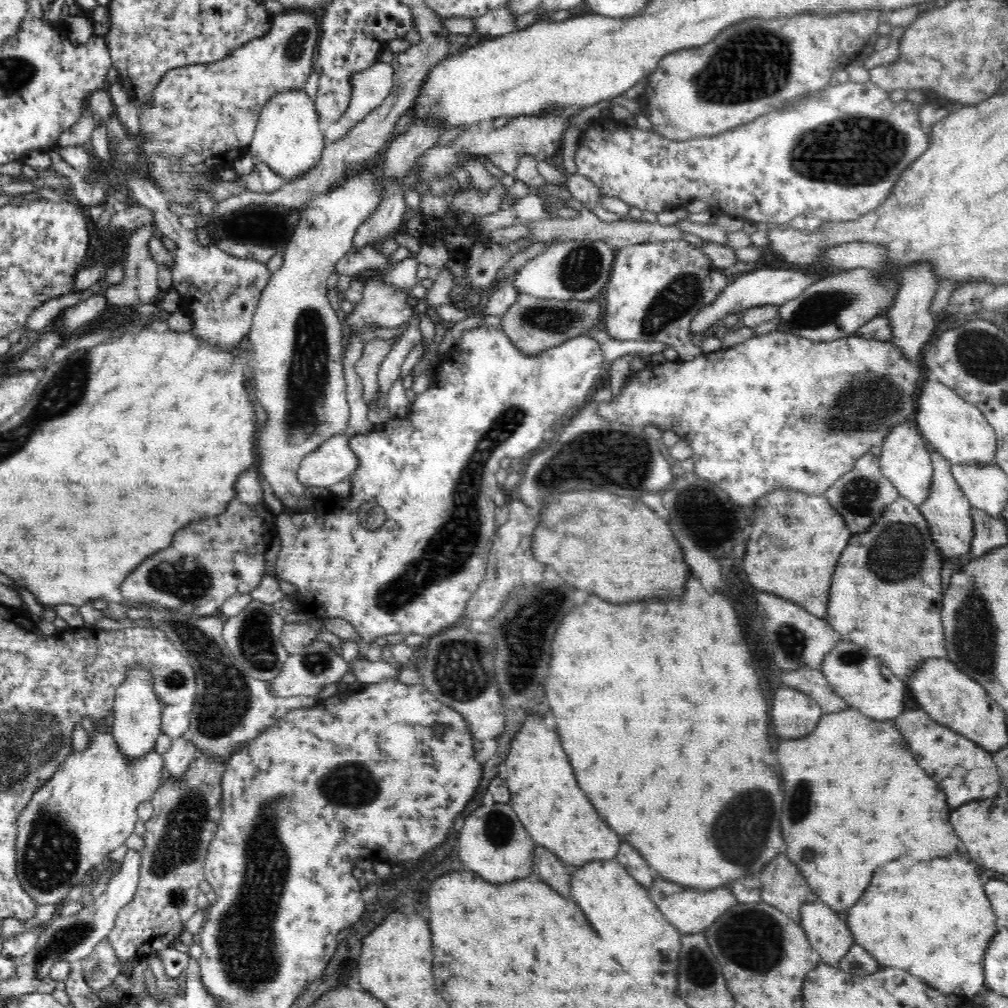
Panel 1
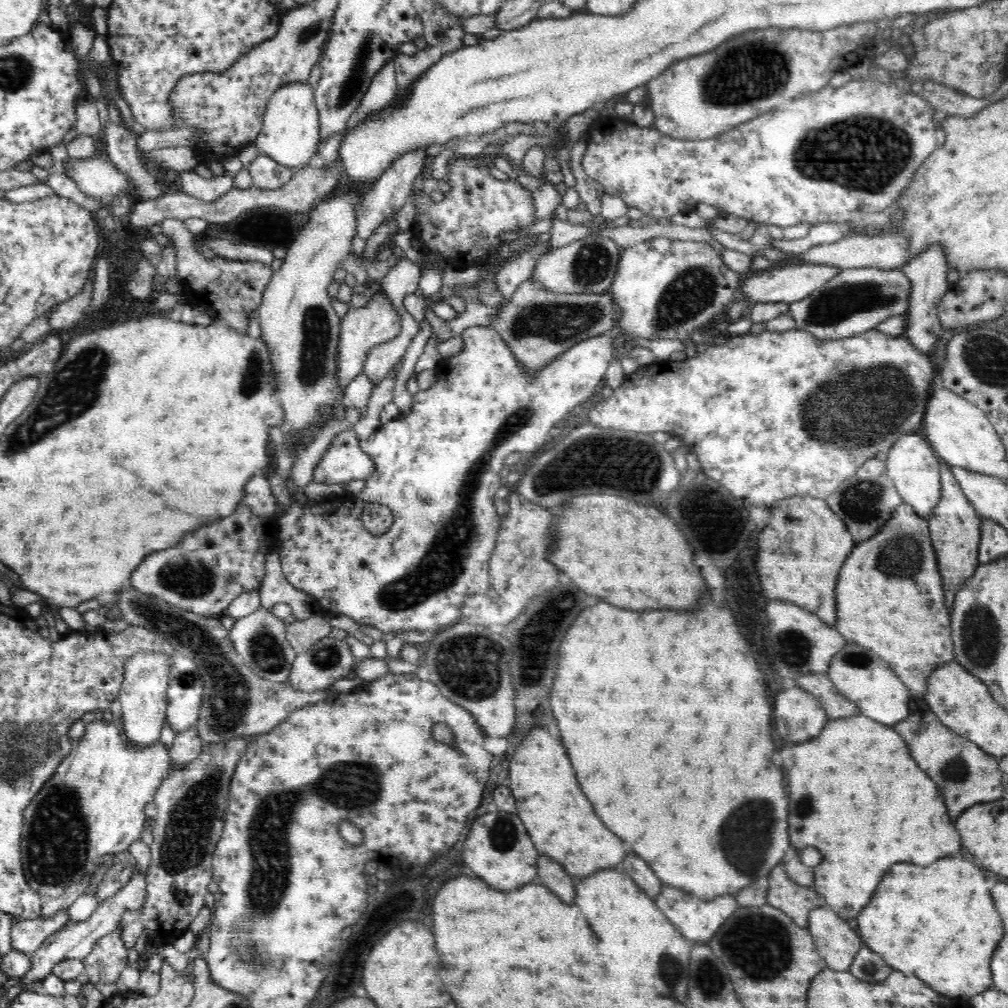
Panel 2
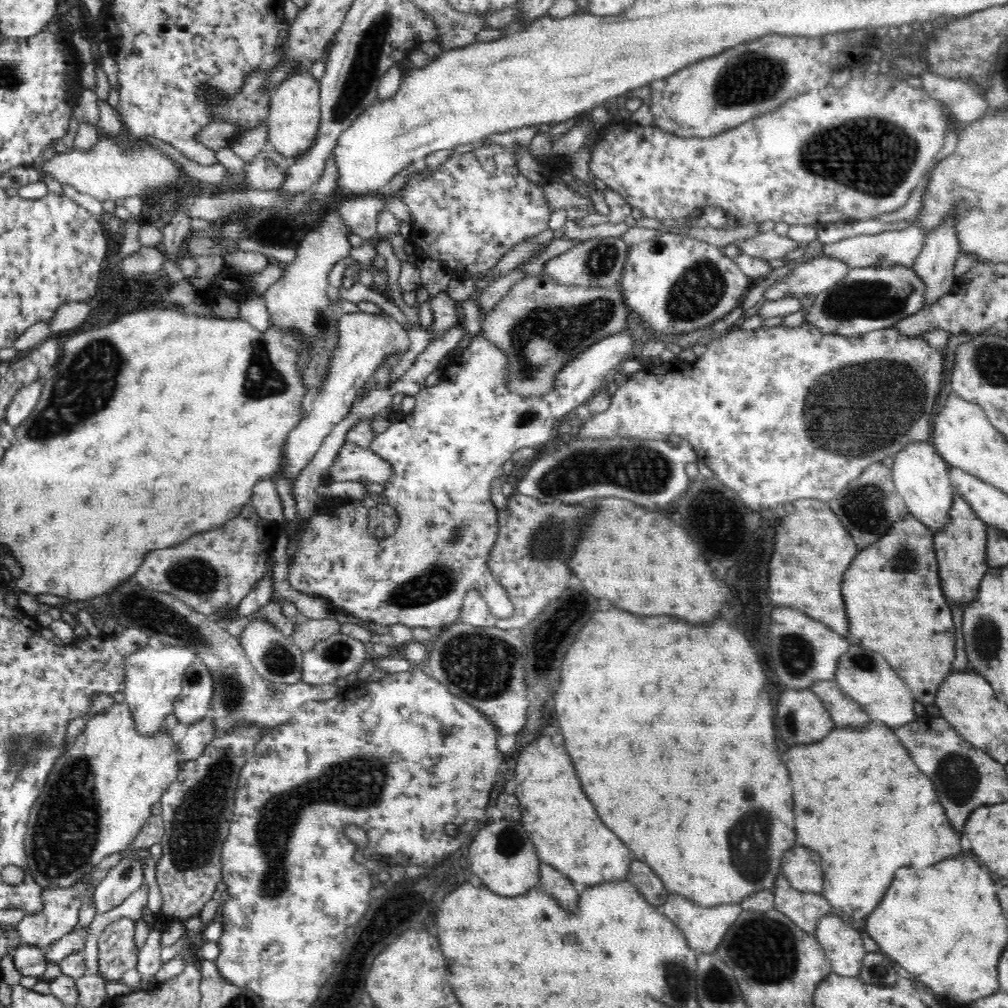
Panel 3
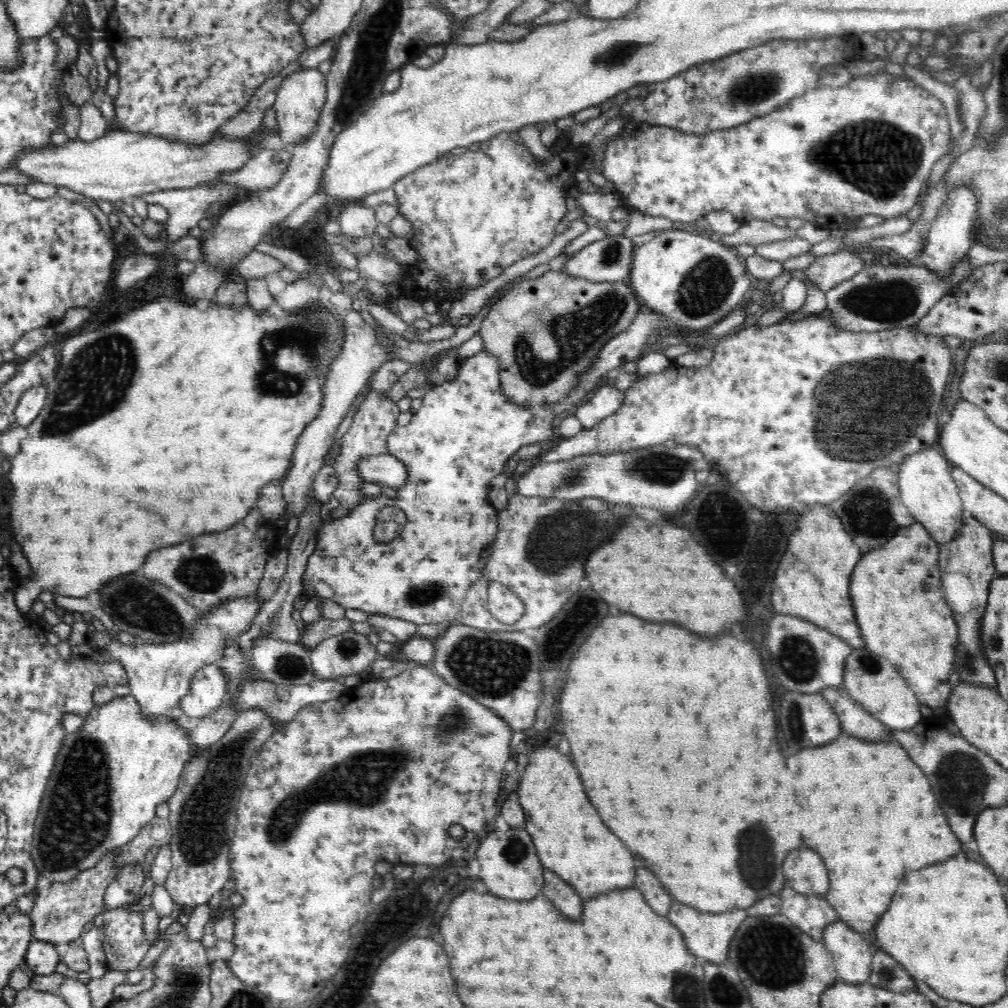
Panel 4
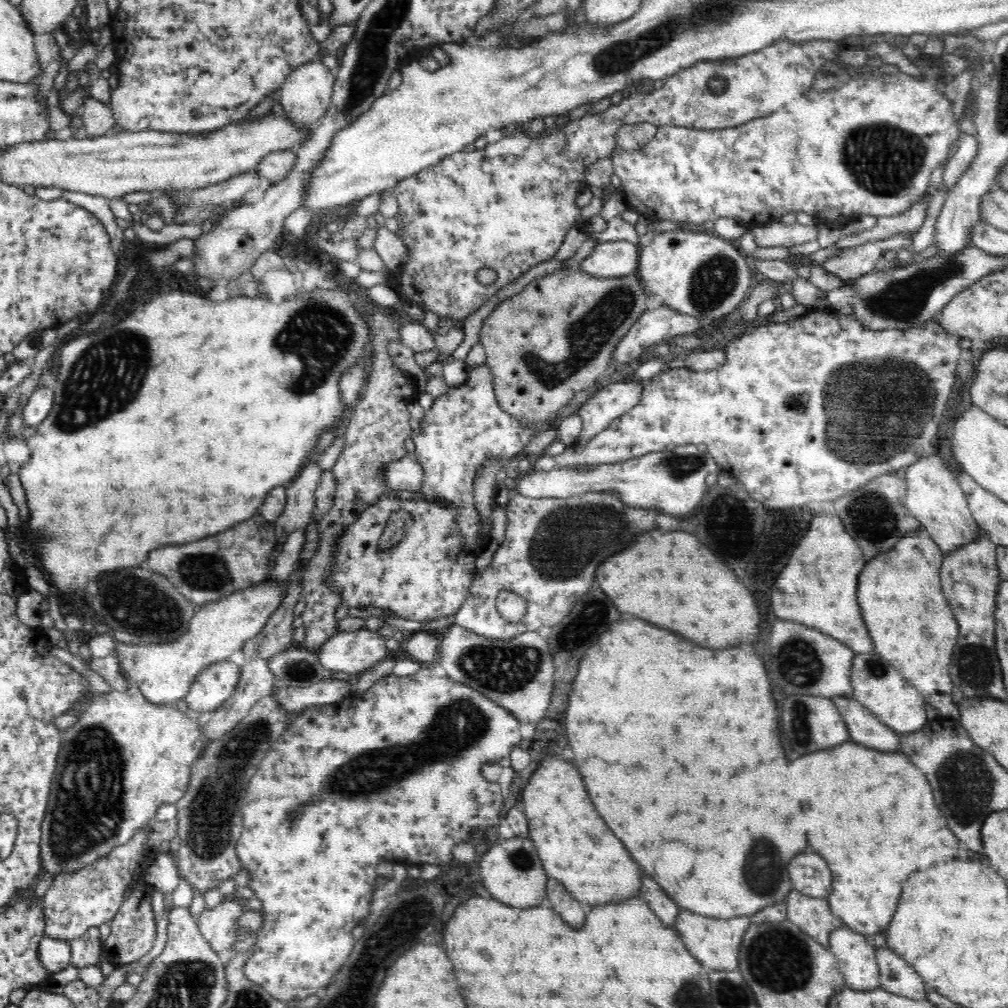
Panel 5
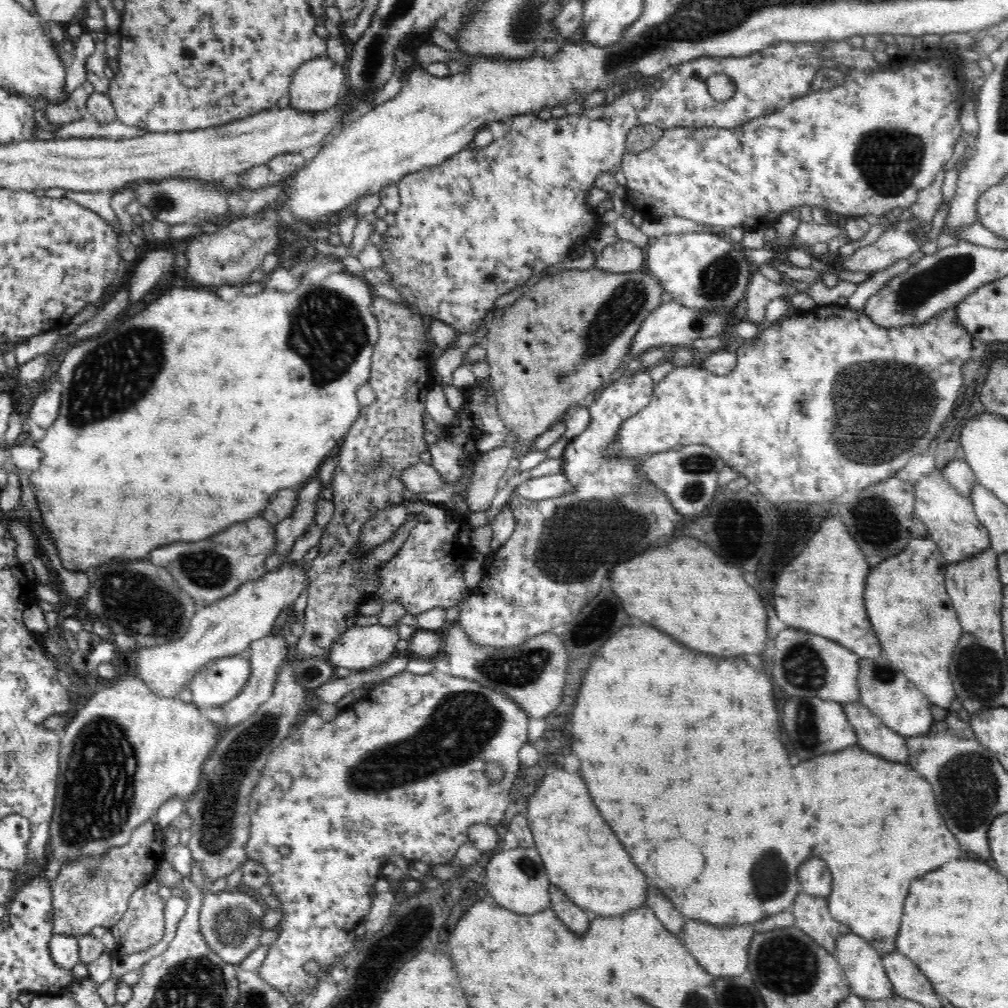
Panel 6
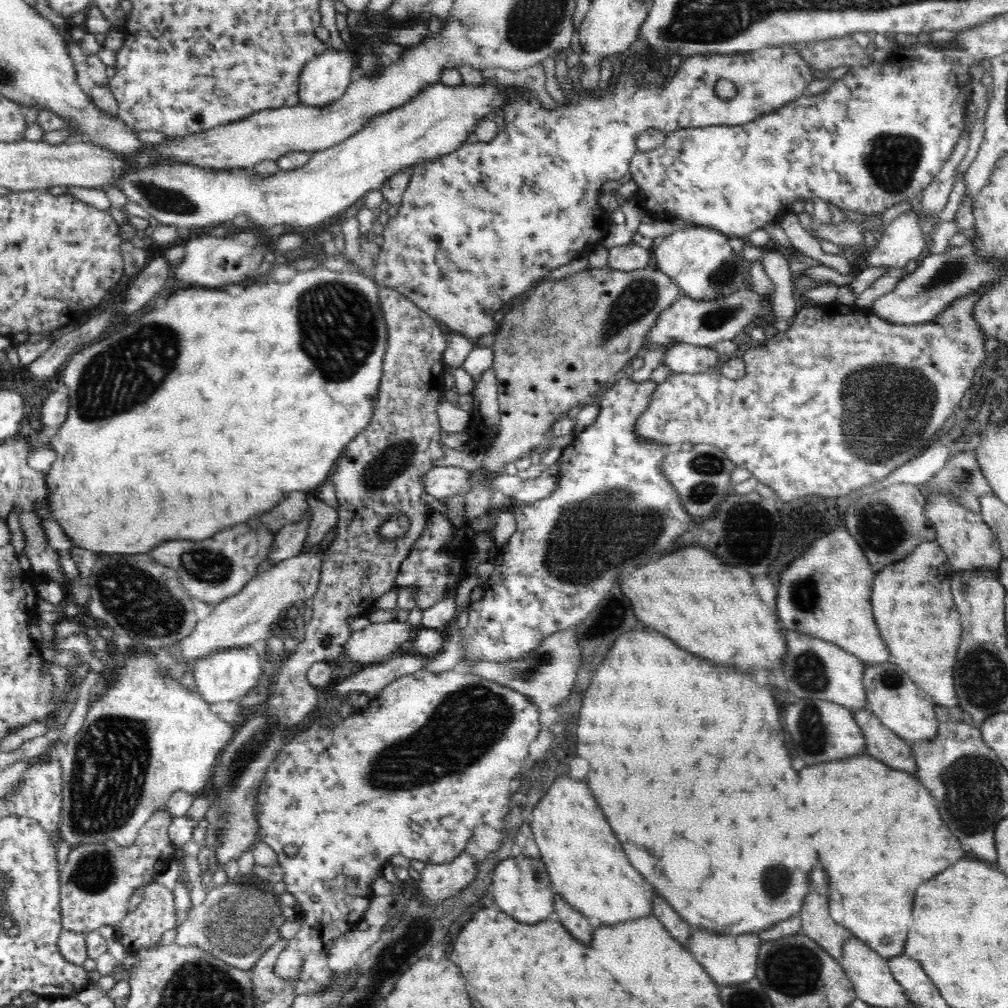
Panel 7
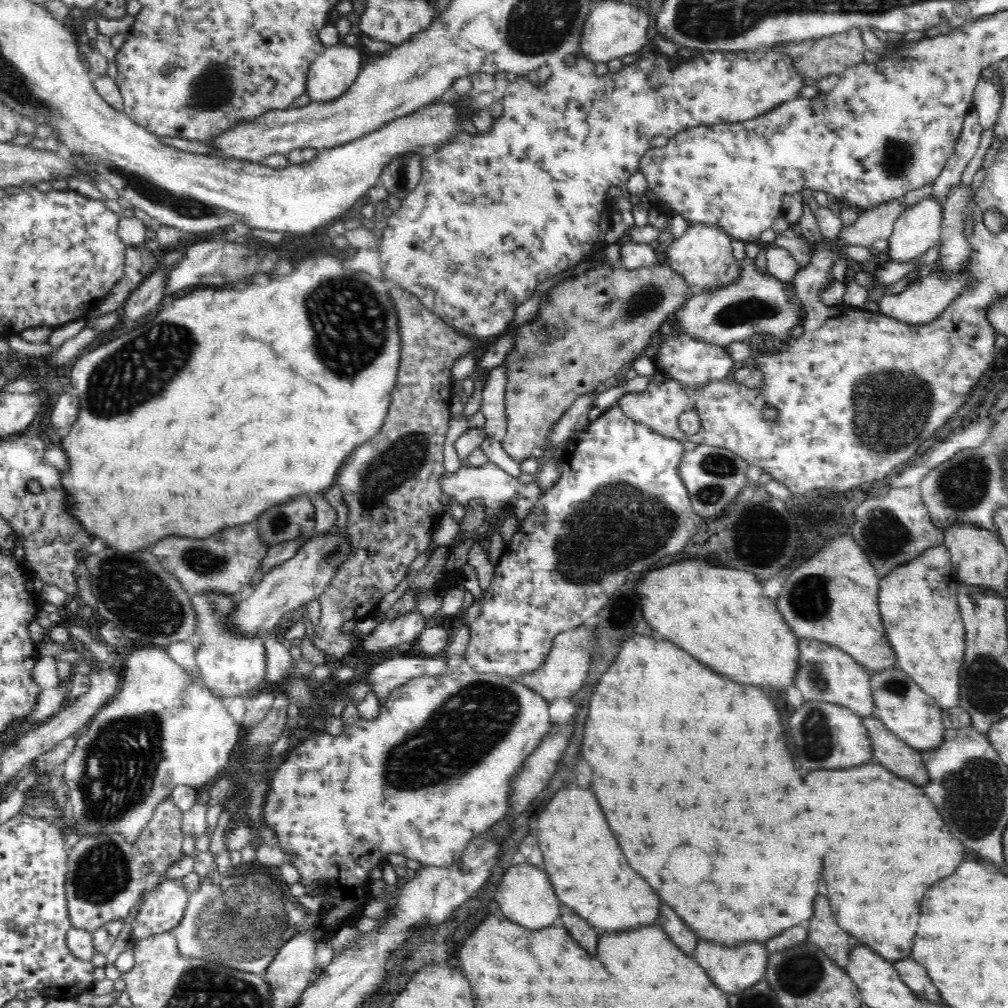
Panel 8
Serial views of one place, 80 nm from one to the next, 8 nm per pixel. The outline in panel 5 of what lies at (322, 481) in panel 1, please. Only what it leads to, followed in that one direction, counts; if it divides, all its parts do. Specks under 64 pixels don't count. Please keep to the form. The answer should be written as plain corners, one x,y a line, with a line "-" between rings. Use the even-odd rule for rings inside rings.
412,457
394,460
384,470
384,481
391,490
408,490
416,492
421,486
422,470
420,463
412,460

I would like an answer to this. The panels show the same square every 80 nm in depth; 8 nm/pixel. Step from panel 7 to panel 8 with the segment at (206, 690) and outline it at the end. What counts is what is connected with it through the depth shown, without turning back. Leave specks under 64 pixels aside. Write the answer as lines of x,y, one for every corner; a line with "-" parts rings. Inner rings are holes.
194,595
191,596
192,607
197,617
197,632
204,640
204,646
196,651
196,663
199,668
201,684
209,694
216,698
244,696
254,690
254,687
265,678
266,650
262,635
255,638
241,638
233,634
226,625
226,616
234,608
239,597
224,595

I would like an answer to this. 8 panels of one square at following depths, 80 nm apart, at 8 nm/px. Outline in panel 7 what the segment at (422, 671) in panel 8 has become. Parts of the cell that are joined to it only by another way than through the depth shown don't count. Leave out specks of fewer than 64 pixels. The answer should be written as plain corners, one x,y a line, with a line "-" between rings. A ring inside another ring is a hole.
408,655
390,658
388,661
366,666
358,674
351,674
345,679
335,678
334,691
342,698
355,690
366,693
373,698
390,682
398,680
400,676
423,670
428,662
429,659
425,660

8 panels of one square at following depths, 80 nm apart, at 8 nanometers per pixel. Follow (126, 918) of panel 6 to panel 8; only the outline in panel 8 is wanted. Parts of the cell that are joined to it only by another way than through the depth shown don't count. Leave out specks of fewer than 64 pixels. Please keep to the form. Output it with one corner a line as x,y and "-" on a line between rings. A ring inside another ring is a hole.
166,879
158,884
146,896
139,912
131,921
132,944
147,936
174,930
183,919
189,895
181,880

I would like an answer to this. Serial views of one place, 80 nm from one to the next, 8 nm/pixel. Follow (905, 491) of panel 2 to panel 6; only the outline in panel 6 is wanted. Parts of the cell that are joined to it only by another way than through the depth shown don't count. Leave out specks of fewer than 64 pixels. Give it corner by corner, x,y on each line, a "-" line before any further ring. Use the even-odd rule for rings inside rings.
942,469
932,471
925,479
915,483
913,489
913,514
925,524
929,537
940,547
948,562
960,561
986,547
991,548
988,531
976,518
970,498
955,489
944,477

